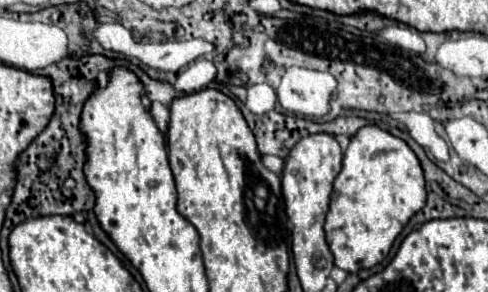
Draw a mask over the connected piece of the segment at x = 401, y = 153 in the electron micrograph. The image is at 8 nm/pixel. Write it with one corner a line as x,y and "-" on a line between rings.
369,125
351,137
343,169
333,183
331,207
325,221
335,265
347,273
371,269
385,259
407,221
425,205
425,179
417,155
391,133

